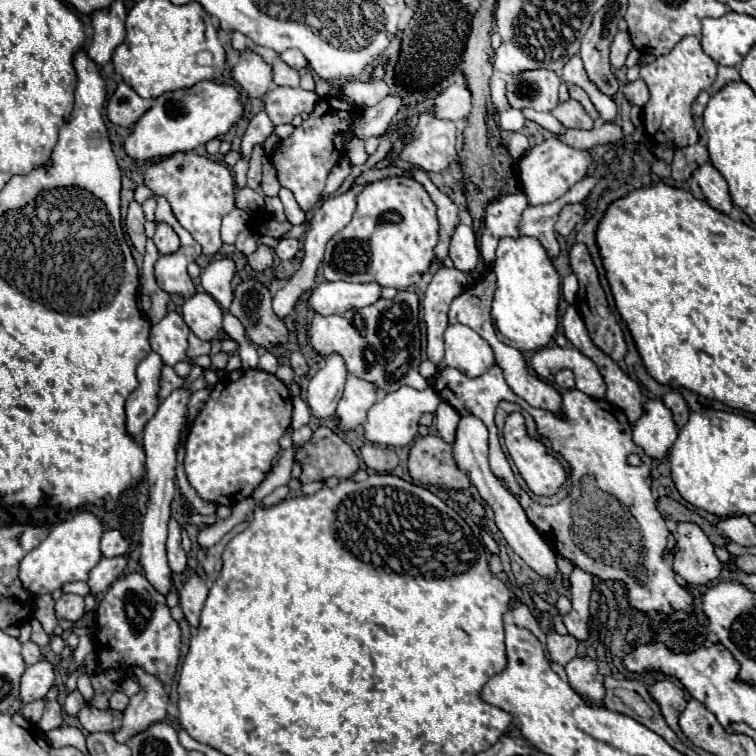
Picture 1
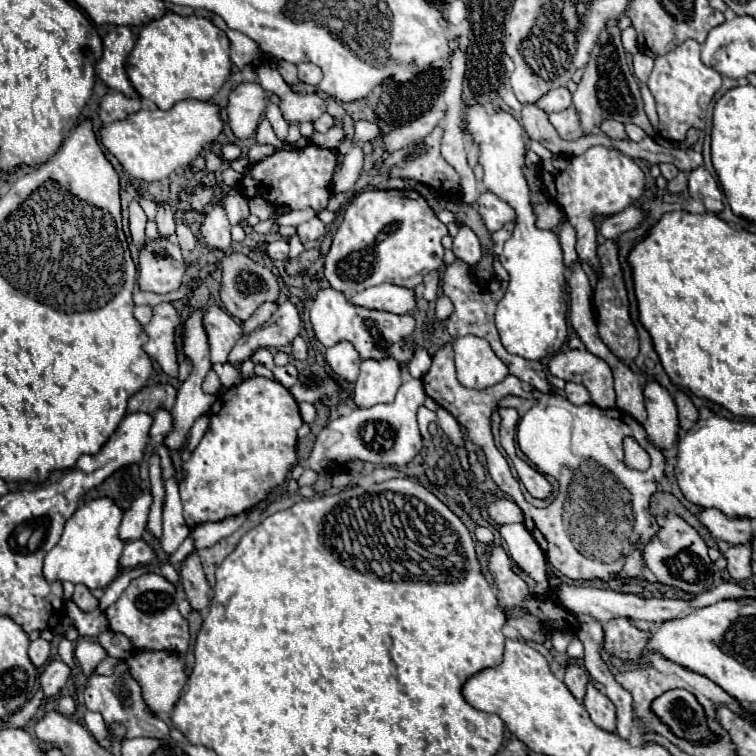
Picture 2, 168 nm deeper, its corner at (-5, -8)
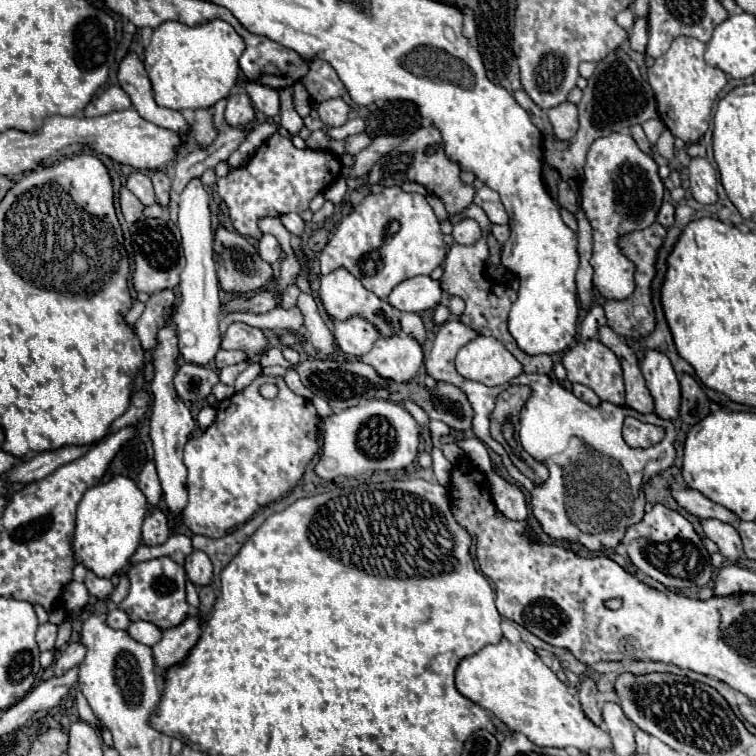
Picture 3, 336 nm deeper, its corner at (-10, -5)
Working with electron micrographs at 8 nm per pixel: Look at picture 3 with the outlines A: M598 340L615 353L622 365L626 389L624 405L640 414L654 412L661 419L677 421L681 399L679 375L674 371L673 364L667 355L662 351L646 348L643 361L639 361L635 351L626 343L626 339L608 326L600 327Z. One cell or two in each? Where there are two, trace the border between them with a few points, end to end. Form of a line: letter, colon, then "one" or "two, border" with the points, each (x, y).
A: two, border (640, 361), (640, 371), (646, 388), (652, 397), (654, 411)

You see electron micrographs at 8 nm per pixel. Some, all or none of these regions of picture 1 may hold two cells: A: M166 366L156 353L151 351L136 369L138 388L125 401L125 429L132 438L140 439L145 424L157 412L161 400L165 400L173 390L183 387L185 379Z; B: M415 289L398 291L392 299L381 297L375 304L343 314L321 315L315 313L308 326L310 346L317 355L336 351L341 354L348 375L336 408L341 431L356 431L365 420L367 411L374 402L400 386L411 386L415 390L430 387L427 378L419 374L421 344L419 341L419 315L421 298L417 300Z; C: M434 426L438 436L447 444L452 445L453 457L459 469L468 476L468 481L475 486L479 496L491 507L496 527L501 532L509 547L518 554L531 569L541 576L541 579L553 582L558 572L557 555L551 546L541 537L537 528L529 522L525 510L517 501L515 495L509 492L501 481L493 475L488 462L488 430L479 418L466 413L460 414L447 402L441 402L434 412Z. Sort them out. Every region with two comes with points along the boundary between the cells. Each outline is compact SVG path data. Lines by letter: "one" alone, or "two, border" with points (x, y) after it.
A: two, border (164, 365), (160, 369), (157, 379), (156, 396), (159, 401)
B: two, border (348, 374), (356, 374), (359, 377), (372, 381), (380, 396)
C: two, border (462, 414), (456, 427), (452, 444)

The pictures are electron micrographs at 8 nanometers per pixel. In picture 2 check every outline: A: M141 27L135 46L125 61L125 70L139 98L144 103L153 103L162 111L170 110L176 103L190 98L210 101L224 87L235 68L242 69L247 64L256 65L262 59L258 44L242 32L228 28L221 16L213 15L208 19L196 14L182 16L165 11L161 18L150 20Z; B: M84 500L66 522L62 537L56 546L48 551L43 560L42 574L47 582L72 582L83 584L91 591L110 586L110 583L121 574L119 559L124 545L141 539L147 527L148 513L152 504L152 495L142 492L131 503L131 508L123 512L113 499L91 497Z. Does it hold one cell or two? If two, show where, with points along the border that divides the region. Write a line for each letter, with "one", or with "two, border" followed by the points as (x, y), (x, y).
A: two, border (210, 20), (228, 38), (228, 54), (234, 68)
B: two, border (123, 512), (117, 535), (124, 543)

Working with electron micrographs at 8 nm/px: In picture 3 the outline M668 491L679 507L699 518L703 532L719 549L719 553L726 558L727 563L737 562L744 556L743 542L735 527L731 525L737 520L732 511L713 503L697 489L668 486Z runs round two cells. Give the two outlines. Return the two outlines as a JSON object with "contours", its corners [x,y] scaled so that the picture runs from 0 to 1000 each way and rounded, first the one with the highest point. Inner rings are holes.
{"contours":[[[[885,642],[884,649],[888,651],[888,656],[898,671],[903,671],[906,676],[922,685],[951,687],[951,689],[966,693],[975,688],[974,681],[968,676],[956,671],[956,668],[943,665],[940,660],[933,657],[922,647],[910,644],[894,647],[894,644]]],[[[925,685],[925,690],[934,710],[948,721],[951,731],[960,738],[962,745],[975,743],[984,735],[983,717],[970,694],[951,687]]]]}

